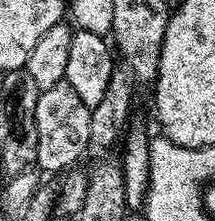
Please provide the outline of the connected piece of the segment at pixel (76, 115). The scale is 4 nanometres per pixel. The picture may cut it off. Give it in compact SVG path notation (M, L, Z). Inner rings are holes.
M66 81L55 83L40 92L35 106L37 127L36 166L44 173L66 172L70 170L84 153L88 152L90 143L91 117L83 99Z

